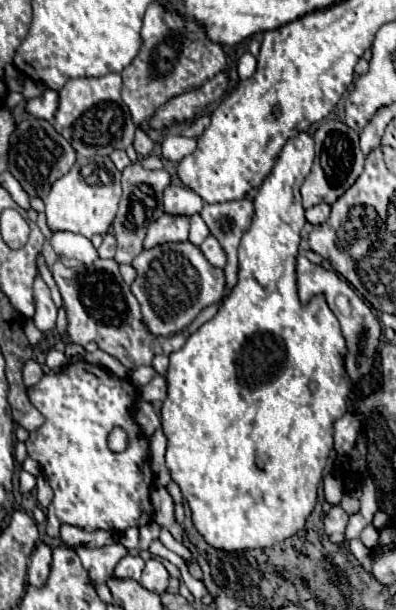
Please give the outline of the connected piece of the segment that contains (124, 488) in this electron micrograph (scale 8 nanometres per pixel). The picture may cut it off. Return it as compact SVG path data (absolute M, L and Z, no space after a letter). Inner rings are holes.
M76 361L54 375L44 375L40 383L28 389L30 403L44 415L44 425L30 433L26 447L28 455L42 465L54 491L54 503L50 503L46 513L46 533L50 537L58 537L58 527L62 523L70 523L86 531L106 529L112 535L120 535L128 527L142 527L152 521L154 509L150 505L150 491L154 485L154 475L148 463L150 437L140 433L140 427L132 415L136 395L138 389L130 379L120 379L118 375L112 375L106 369L86 361ZM116 425L124 427L130 435L130 445L124 453L112 453L106 445L106 437Z

